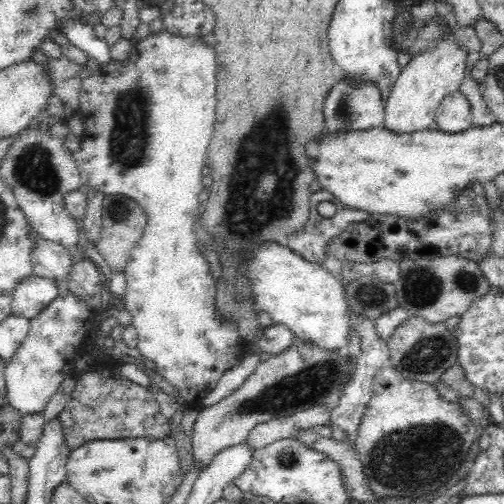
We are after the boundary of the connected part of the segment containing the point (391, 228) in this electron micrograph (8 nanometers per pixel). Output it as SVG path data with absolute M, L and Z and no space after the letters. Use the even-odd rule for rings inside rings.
M471 183L452 204L440 212L430 212L424 218L401 218L394 215L372 213L366 222L352 223L340 236L328 242L327 256L333 256L343 262L376 263L389 259L396 263L404 260L435 260L437 257L451 255L478 263L492 252L492 228L490 228L493 210L484 194L484 186Z

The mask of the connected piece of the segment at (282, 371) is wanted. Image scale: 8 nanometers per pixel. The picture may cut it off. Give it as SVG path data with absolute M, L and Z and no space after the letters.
M294 334L292 344L286 350L260 362L231 396L226 396L210 408L198 410L189 436L193 466L198 466L202 471L220 450L244 441L248 432L256 428L257 424L287 417L316 405L326 405L333 409L340 402L343 386L354 369L355 361L349 359L345 350L324 350L299 340Z

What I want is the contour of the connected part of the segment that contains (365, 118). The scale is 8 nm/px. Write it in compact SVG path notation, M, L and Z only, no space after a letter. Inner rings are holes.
M342 79L335 83L323 104L325 129L328 133L368 131L384 125L384 103L376 83L350 83Z

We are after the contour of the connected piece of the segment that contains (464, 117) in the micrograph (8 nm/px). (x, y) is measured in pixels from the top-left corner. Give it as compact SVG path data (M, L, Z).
M459 90L446 96L435 111L435 121L438 131L448 132L452 135L469 130L473 125L467 97Z

